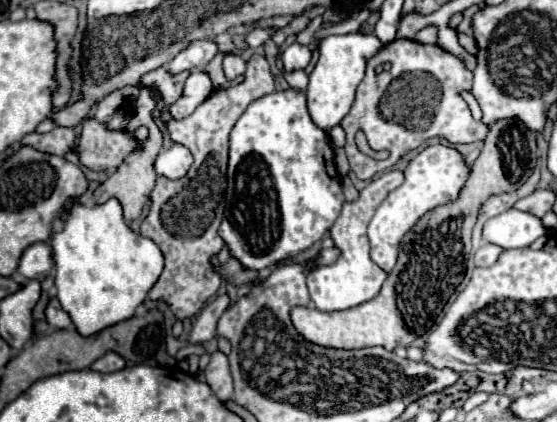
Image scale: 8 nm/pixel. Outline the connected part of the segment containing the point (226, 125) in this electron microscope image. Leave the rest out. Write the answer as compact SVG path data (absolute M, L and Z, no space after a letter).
M253 54L247 62L245 82L227 88L215 90L203 104L199 104L193 112L193 118L175 120L169 106L165 105L161 112L162 119L168 122L167 130L171 139L183 146L187 146L195 162L185 178L181 180L167 180L159 178L155 190L151 192L151 208L147 218L143 220L139 232L145 238L151 238L165 256L165 270L157 284L151 288L149 298L153 302L165 302L181 324L185 318L195 316L209 298L213 298L219 290L221 276L217 274L211 258L221 252L225 246L223 238L219 236L219 224L223 220L225 210L225 186L227 186L227 152L229 152L229 132L245 112L245 108L275 92L273 76L269 72L269 64L263 54Z

